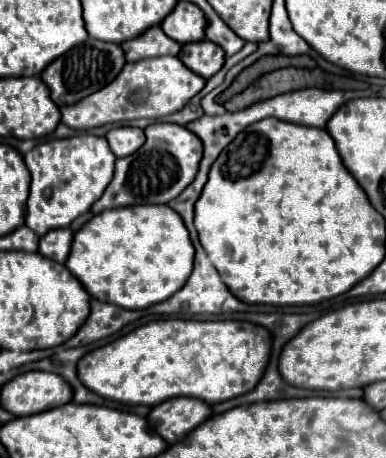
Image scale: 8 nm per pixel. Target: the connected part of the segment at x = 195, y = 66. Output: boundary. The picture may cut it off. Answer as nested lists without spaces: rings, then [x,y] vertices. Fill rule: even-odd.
[[[200,40],[194,44],[184,44],[178,58],[198,76],[210,78],[224,64],[224,50],[210,40]]]

